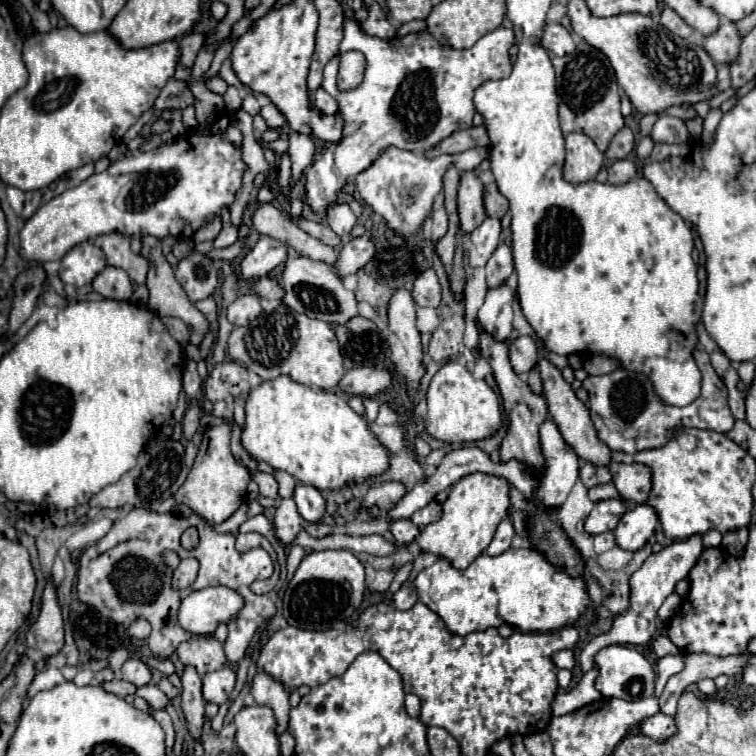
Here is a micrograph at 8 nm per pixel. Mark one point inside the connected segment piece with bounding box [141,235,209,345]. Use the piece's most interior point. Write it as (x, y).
(165, 294)

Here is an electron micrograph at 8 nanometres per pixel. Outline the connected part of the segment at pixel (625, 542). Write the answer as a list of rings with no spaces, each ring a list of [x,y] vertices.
[[[647,503],[633,507],[629,513],[621,517],[621,523],[617,523],[615,529],[617,547],[625,551],[639,551],[647,543],[647,539],[655,533],[657,523],[659,519],[653,507],[649,507]]]

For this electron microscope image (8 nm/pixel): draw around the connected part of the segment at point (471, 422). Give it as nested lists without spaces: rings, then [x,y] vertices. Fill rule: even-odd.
[[[445,363],[427,389],[427,433],[439,441],[447,443],[469,443],[479,441],[495,433],[501,425],[501,405],[495,391],[483,381],[475,379],[463,365]]]

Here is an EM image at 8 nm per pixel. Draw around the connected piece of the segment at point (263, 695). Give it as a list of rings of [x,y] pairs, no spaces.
[[[259,671],[251,683],[251,697],[257,705],[267,705],[273,709],[273,715],[277,719],[277,735],[287,731],[289,723],[289,693],[281,683],[277,683],[271,675],[265,671]]]

